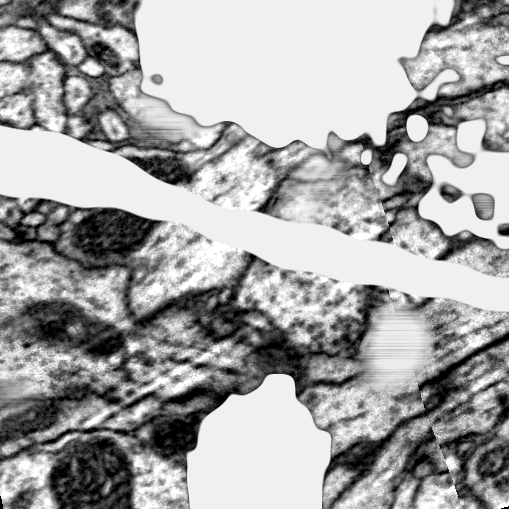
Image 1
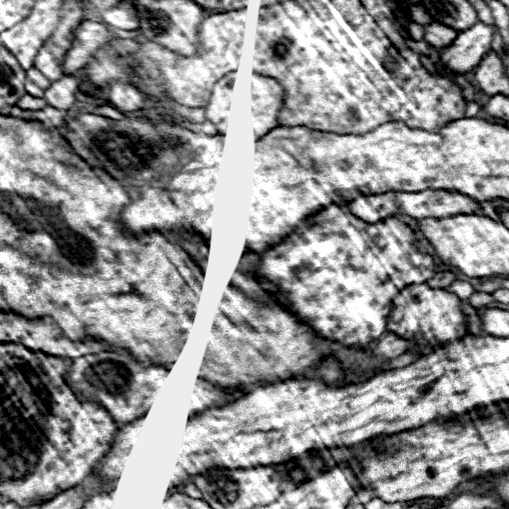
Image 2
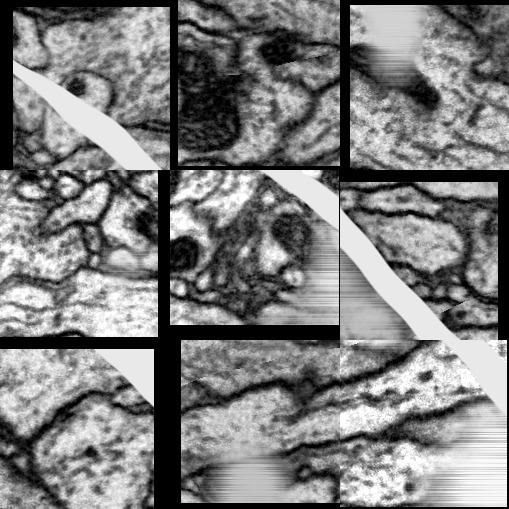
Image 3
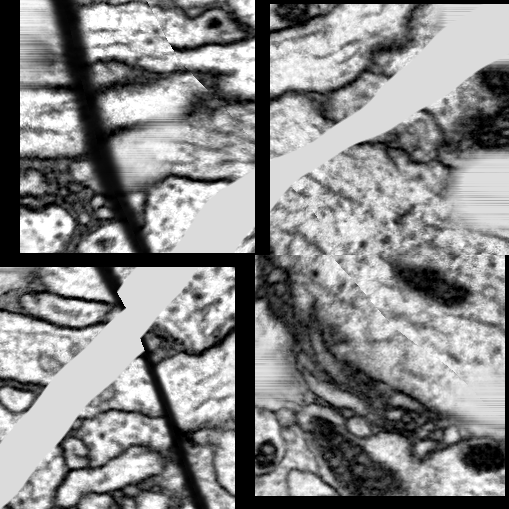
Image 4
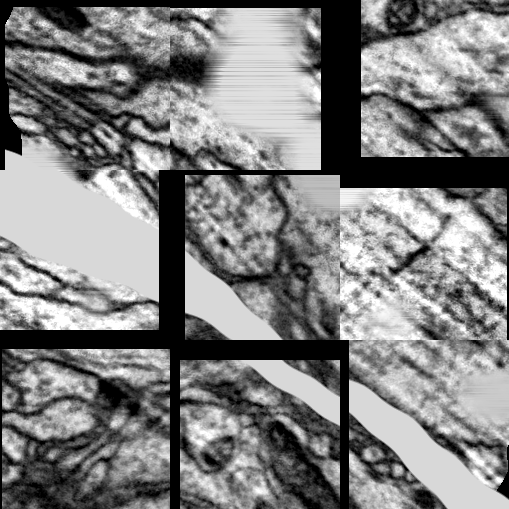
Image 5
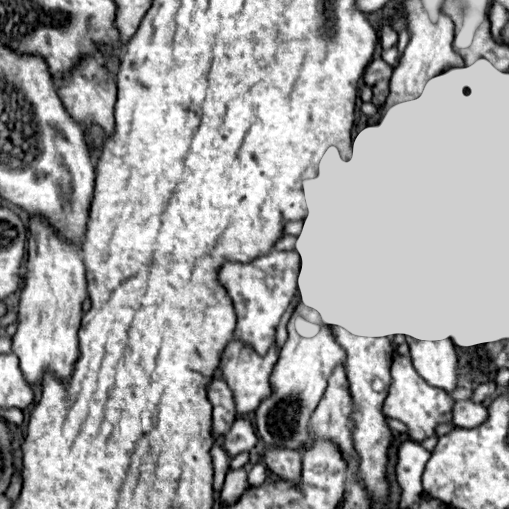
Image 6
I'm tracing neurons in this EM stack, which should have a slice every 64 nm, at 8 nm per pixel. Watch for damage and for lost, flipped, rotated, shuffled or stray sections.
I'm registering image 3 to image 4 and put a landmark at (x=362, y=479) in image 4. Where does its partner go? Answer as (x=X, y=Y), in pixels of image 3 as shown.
(x=294, y=229)

